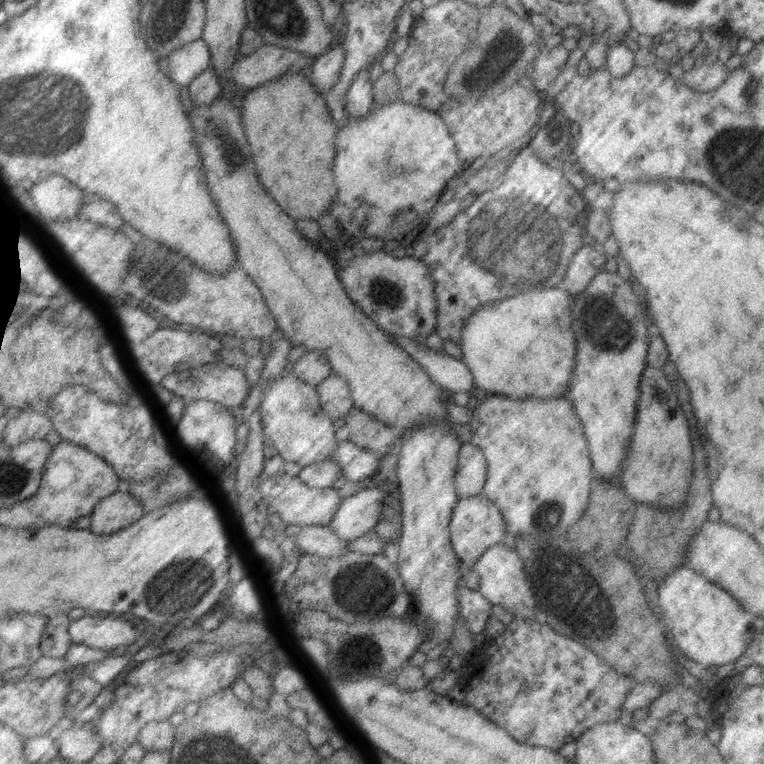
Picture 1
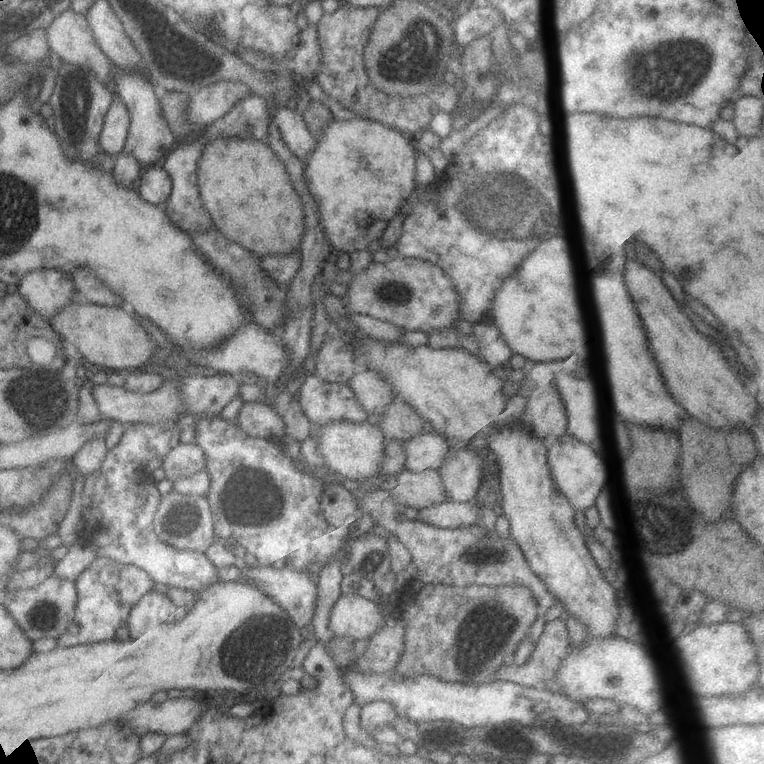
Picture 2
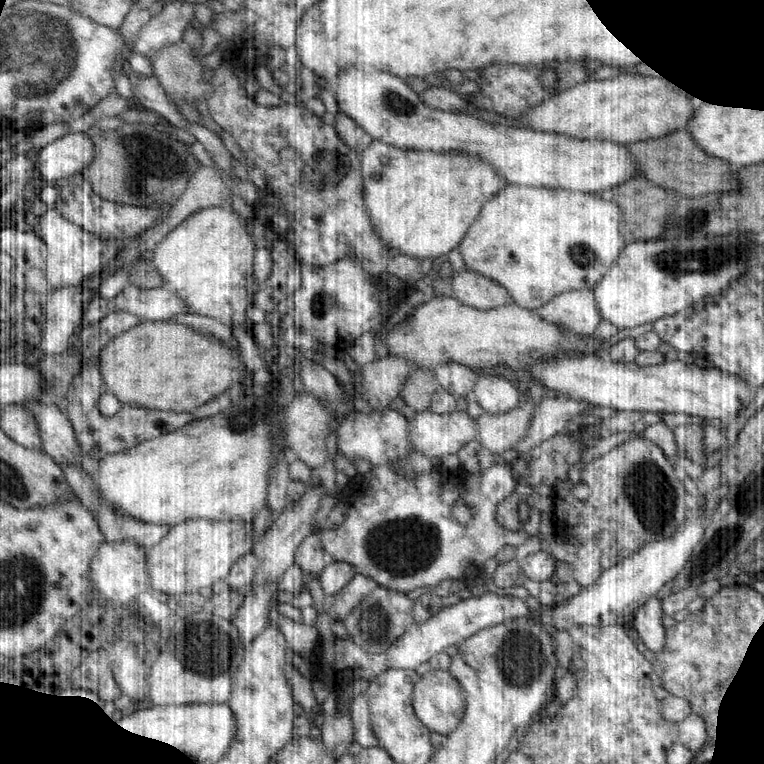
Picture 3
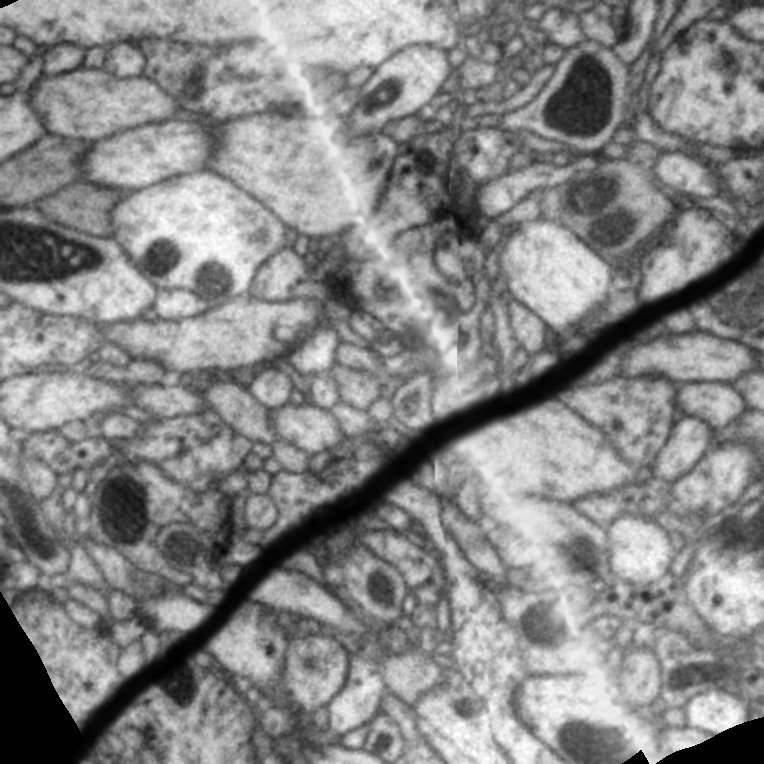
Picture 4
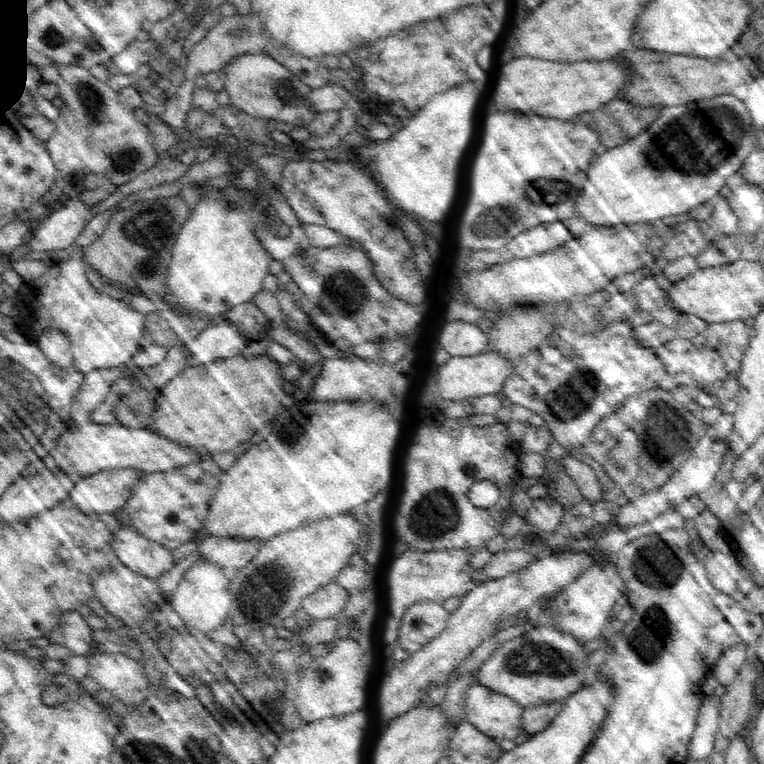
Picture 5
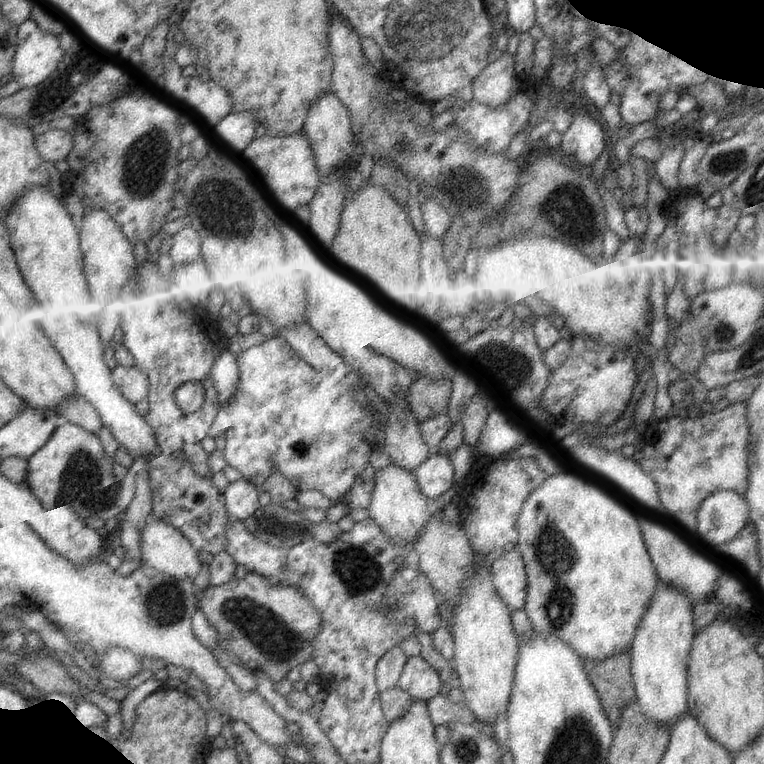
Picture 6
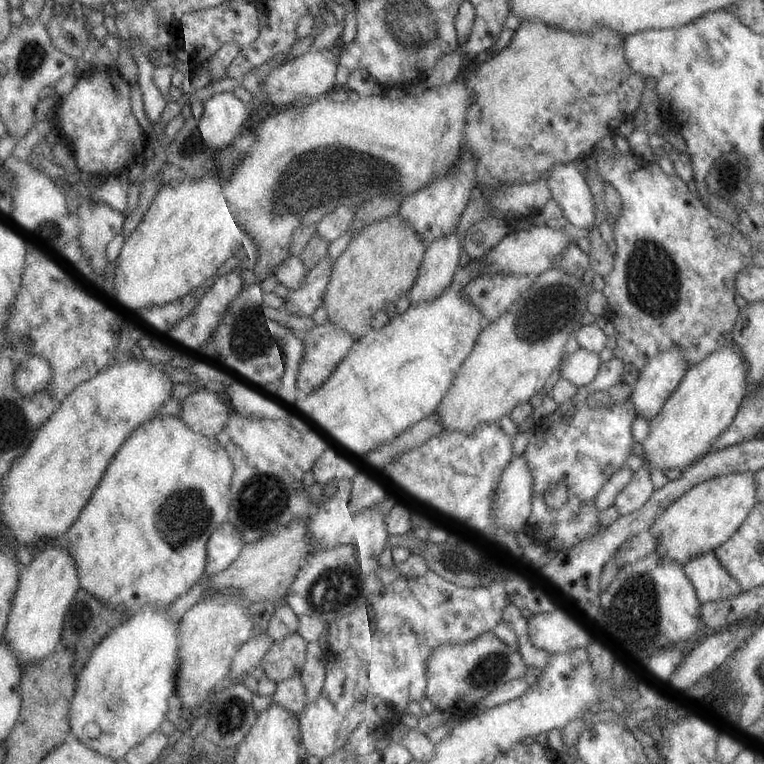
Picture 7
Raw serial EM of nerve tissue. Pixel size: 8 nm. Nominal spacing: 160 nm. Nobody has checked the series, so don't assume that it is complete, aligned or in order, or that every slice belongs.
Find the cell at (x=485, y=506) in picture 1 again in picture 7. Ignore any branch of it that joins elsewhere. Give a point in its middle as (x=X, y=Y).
(x=224, y=545)

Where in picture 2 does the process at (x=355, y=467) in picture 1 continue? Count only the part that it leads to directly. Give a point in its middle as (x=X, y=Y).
(x=424, y=453)

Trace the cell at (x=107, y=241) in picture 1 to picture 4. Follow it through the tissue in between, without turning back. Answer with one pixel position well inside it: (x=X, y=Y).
(x=558, y=543)

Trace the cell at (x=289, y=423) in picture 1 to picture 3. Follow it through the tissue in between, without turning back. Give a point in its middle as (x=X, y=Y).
(x=431, y=433)

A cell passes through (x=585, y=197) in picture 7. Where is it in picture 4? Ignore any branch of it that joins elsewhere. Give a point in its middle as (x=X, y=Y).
(x=688, y=438)

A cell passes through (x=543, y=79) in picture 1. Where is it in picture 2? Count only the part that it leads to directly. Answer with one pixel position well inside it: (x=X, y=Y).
(x=477, y=22)

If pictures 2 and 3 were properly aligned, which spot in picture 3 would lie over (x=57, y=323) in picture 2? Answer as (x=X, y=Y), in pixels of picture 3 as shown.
(x=141, y=598)

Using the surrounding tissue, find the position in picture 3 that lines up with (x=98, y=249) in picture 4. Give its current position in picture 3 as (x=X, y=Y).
(x=661, y=246)

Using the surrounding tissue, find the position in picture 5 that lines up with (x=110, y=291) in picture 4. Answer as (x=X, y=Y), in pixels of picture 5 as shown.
(x=599, y=215)

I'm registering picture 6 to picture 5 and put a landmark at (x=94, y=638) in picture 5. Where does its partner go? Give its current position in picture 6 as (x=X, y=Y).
(x=170, y=58)

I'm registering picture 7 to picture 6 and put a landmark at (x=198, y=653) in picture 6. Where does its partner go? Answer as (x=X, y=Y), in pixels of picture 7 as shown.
(x=517, y=710)

